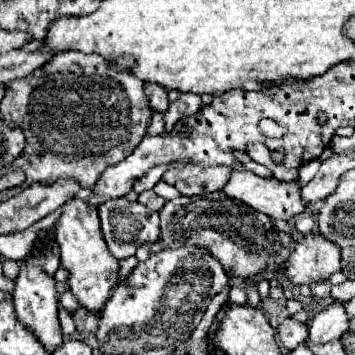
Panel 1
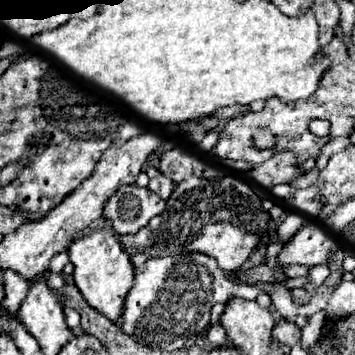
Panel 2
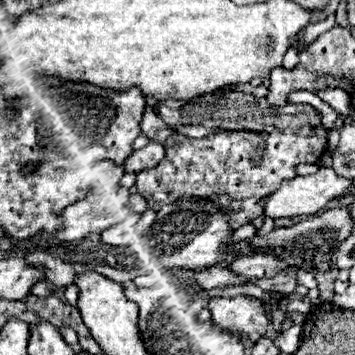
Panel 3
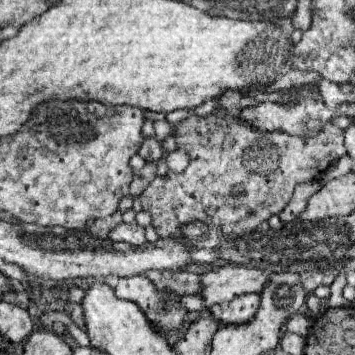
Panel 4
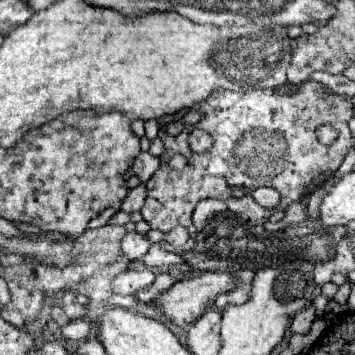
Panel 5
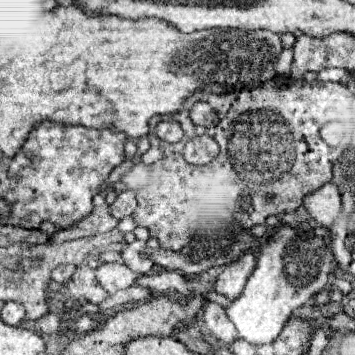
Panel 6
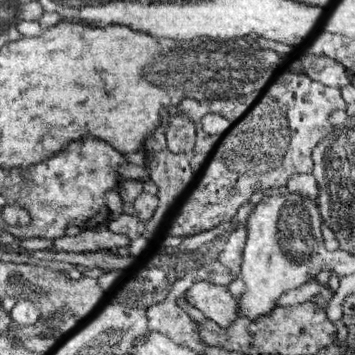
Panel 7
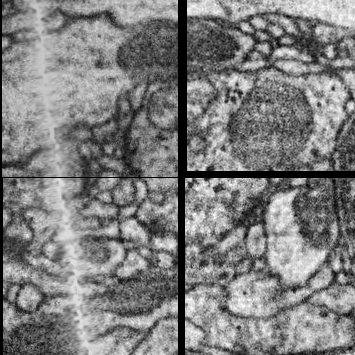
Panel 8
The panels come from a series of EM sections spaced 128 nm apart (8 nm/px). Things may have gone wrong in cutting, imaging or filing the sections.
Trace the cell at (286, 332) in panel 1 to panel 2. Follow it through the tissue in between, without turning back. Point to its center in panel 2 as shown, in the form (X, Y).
(287, 334)

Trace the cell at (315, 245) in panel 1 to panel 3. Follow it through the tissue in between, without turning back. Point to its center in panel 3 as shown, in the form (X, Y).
(261, 266)

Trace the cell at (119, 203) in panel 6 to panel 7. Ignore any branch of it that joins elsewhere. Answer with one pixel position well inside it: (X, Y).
(127, 226)

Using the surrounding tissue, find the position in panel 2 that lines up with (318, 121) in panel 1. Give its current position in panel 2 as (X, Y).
(313, 129)

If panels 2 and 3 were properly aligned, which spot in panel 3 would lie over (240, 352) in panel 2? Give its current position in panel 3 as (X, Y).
(229, 354)

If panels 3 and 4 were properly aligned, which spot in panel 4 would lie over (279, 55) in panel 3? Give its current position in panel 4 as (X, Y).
(283, 62)

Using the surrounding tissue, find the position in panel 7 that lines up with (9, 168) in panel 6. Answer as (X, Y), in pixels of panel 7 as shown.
(18, 176)

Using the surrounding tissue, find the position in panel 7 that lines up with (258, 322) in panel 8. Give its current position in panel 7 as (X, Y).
(244, 320)

